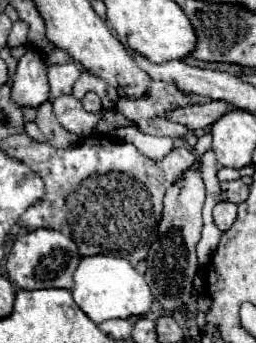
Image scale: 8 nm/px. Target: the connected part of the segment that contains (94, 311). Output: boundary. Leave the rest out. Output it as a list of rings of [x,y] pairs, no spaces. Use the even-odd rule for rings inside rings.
[[[97,254],[89,258],[81,258],[75,274],[73,274],[73,300],[75,304],[95,322],[101,324],[109,318],[131,318],[143,316],[149,312],[153,296],[141,274],[121,256],[113,254]]]

